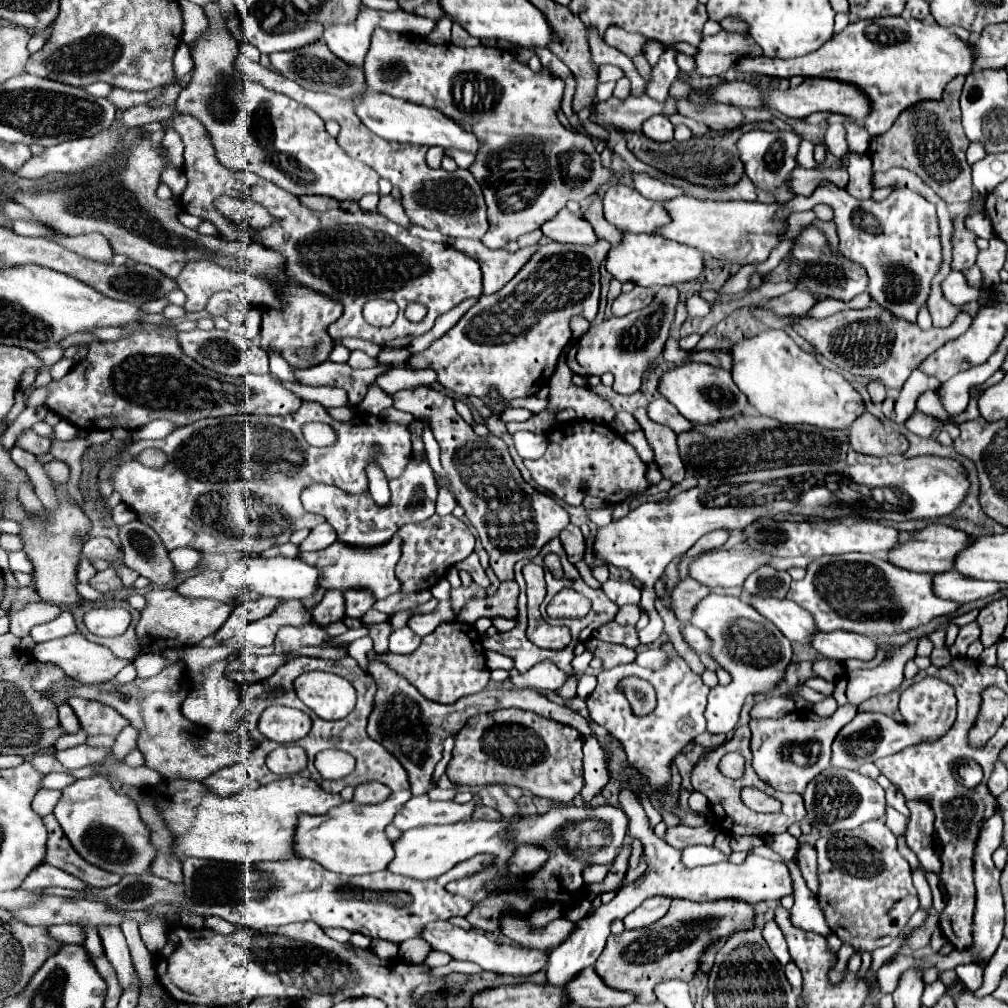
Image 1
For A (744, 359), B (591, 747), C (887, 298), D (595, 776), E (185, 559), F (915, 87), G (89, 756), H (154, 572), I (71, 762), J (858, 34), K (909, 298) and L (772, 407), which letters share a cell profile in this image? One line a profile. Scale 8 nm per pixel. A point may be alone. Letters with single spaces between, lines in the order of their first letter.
A L
B D
C K
E
F J
G I
H

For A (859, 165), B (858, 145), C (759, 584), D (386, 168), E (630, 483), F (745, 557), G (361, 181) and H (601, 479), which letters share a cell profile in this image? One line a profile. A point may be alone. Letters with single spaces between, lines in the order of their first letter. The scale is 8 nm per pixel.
A
B
C
D
E H
F
G

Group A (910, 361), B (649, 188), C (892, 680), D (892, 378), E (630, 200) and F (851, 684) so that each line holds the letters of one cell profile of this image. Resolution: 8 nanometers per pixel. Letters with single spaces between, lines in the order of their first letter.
A D
B
C F
E

